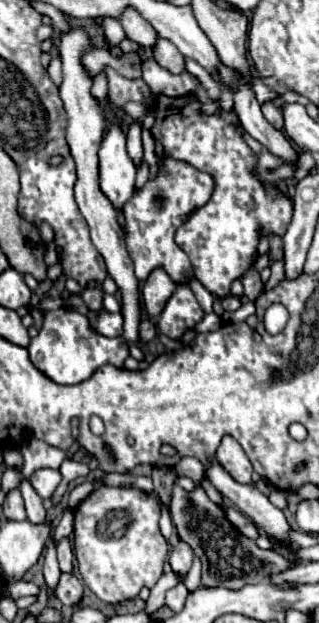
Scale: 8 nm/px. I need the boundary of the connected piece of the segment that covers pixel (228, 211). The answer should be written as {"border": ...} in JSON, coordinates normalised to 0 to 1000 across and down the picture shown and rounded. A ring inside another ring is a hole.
{"border":[[[480,154],[480,186],[486,186],[486,202],[473,202],[473,215],[486,225],[511,231],[511,250],[505,254],[542,254],[542,257],[574,257],[611,266],[630,276],[649,276],[668,283],[674,305],[643,331],[605,343],[586,356],[574,356],[555,366],[549,388],[561,398],[599,414],[611,446],[680,478],[718,475],[724,453],[762,443],[781,427],[806,414],[806,392],[818,379],[887,379],[893,366],[906,363],[906,353],[918,347],[918,321],[906,315],[881,315],[881,305],[850,299],[837,289],[812,289],[806,276],[806,247],[774,234],[762,225],[762,215],[749,212],[743,202],[743,183],[737,180],[705,180],[687,173],[687,183],[643,183],[630,177],[630,164],[618,154],[567,154],[567,157],[530,157],[530,154]]]}

